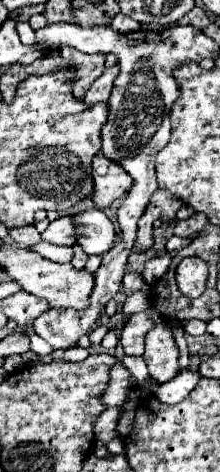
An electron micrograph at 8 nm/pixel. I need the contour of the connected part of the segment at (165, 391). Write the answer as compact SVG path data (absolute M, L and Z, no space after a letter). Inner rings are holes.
M182 371L178 373L178 377L174 377L172 381L164 383L158 387L158 391L154 393L158 401L164 401L164 403L178 403L182 399L186 399L186 395L196 387L200 379L200 373L192 373L192 371Z

